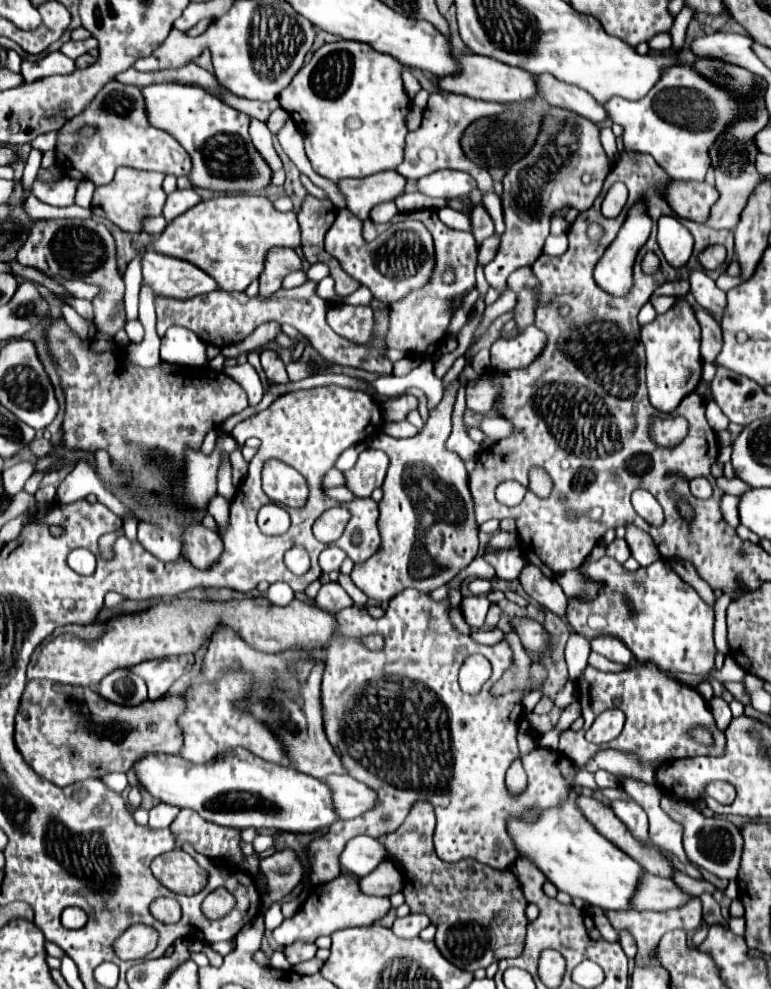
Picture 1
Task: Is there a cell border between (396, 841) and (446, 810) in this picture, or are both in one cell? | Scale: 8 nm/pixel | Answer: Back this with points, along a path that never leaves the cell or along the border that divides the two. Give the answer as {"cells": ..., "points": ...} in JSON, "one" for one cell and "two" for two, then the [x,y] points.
{"cells":"two","points":[[424,801],[430,802],[434,806],[434,811],[436,814],[436,828],[434,831],[434,841]]}

